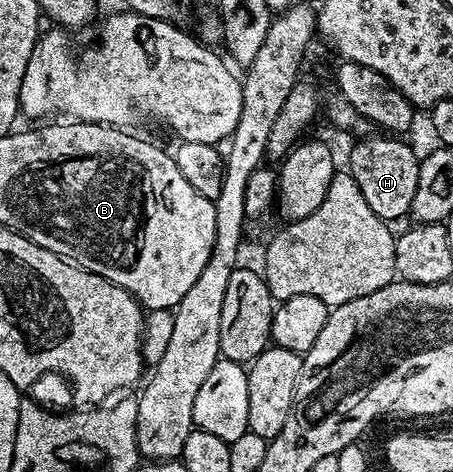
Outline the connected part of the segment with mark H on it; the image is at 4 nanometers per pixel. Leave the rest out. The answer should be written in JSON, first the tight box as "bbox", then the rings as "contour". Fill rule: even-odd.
{"bbox":[347,135,421,223],"contour":[[[364,135],[348,153],[347,172],[351,173],[362,199],[370,203],[370,211],[383,221],[395,223],[399,217],[407,218],[417,190],[421,158],[415,151],[396,135]]]}

